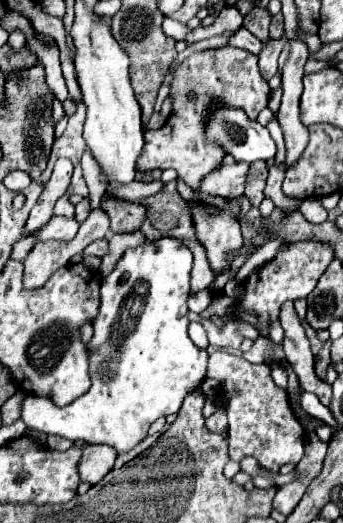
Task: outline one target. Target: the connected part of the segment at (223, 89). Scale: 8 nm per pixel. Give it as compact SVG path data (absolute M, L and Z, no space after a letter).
M209 48L193 52L187 60L173 68L171 80L171 98L173 98L173 114L167 118L167 124L159 130L145 132L145 148L139 160L139 170L165 170L175 168L179 178L197 190L199 180L207 176L207 172L219 168L225 152L213 144L207 144L203 138L203 120L209 108L209 102L223 100L229 106L243 108L249 118L257 118L257 114L269 102L269 82L259 72L259 56L233 48Z

